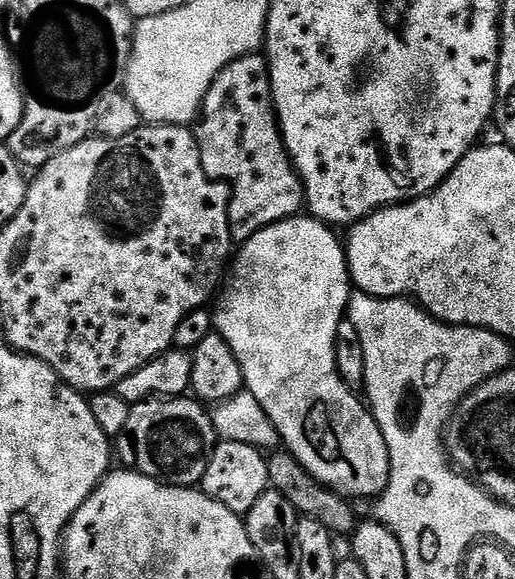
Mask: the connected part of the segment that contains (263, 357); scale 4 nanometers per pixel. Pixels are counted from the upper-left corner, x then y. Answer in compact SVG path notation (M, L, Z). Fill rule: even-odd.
M298 213L293 218L279 221L267 229L259 229L259 233L255 233L255 237L251 237L247 242L240 244L235 255L235 262L232 264L231 270L212 304L213 330L223 337L223 341L227 341L231 353L235 353L245 378L245 387L253 394L255 401L259 401L259 405L265 410L267 417L273 422L278 433L281 434L282 444L287 448L290 455L294 455L300 461L305 472L311 477L315 477L317 482L329 488L330 491L344 495L350 501L358 501L357 499L373 501L381 496L389 484L389 454L387 453L385 438L372 411L360 398L357 400L353 396L356 395L354 388L349 387L341 380L335 365L335 329L339 326L341 320L346 318L351 294L349 263L345 259L345 248L342 240L337 240L336 234L338 235L338 232L332 226L323 224L305 213Z

